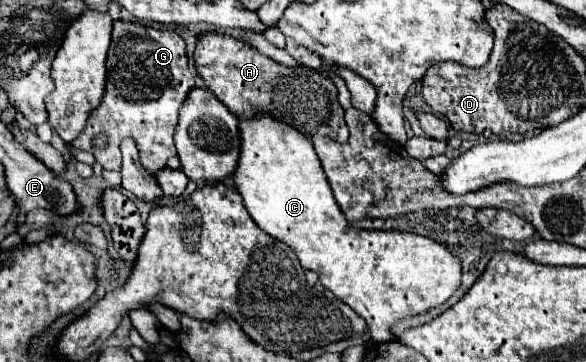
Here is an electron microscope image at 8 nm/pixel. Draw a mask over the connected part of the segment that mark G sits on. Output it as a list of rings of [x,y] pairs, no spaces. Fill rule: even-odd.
[[[119,20],[113,24],[113,38],[111,38],[111,48],[107,54],[107,88],[105,88],[105,98],[97,110],[87,120],[87,126],[83,132],[71,142],[71,146],[79,150],[87,150],[95,156],[95,160],[105,168],[105,170],[119,170],[121,168],[121,150],[119,144],[123,138],[133,138],[139,150],[139,158],[145,170],[155,174],[161,170],[167,162],[167,158],[175,156],[175,126],[179,124],[179,108],[183,106],[189,90],[195,86],[195,78],[189,70],[187,62],[187,50],[185,50],[185,40],[181,38],[179,32],[175,30],[155,30],[141,26],[137,22],[125,22]],[[99,132],[105,132],[109,136],[109,146],[105,150],[95,150],[91,146],[91,138]]]

